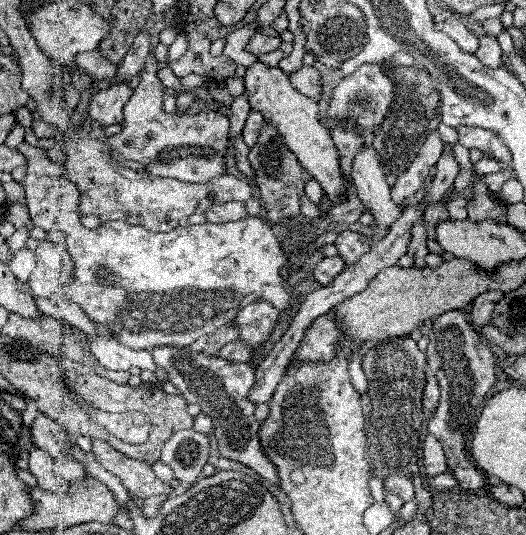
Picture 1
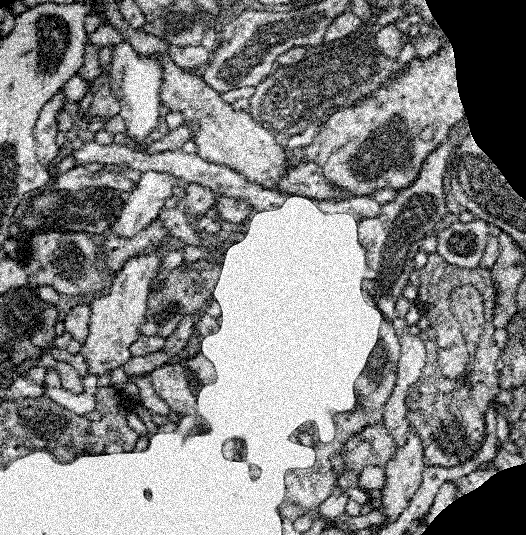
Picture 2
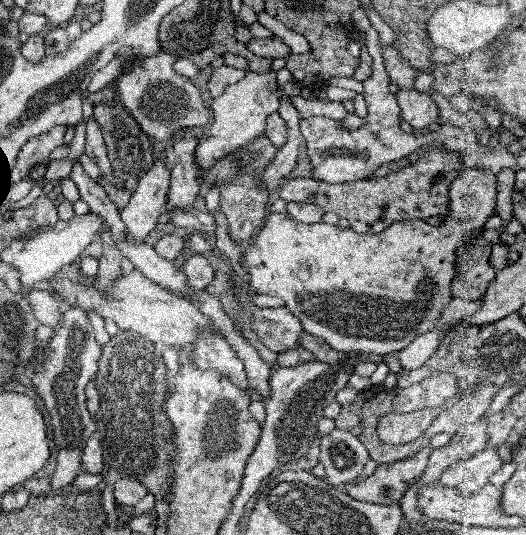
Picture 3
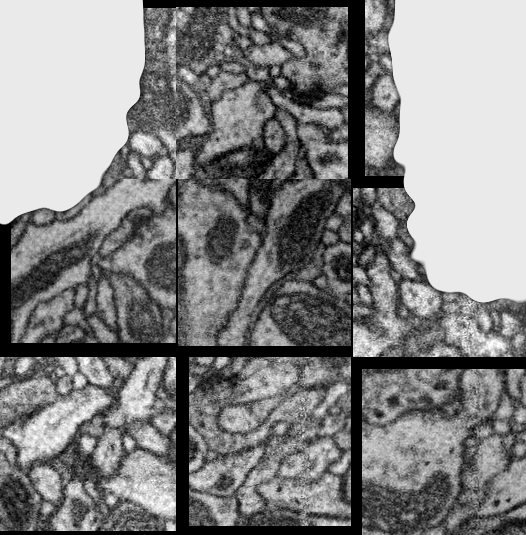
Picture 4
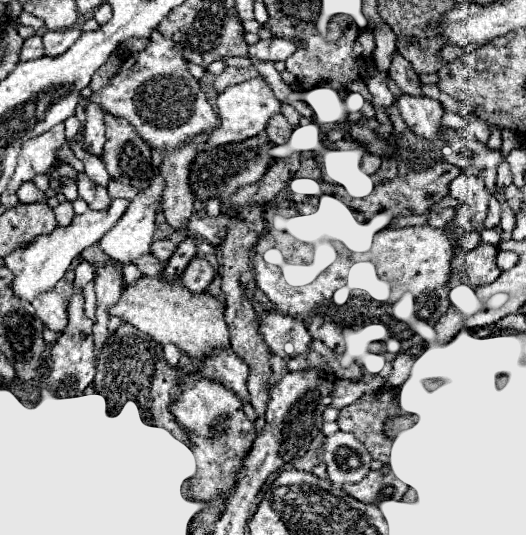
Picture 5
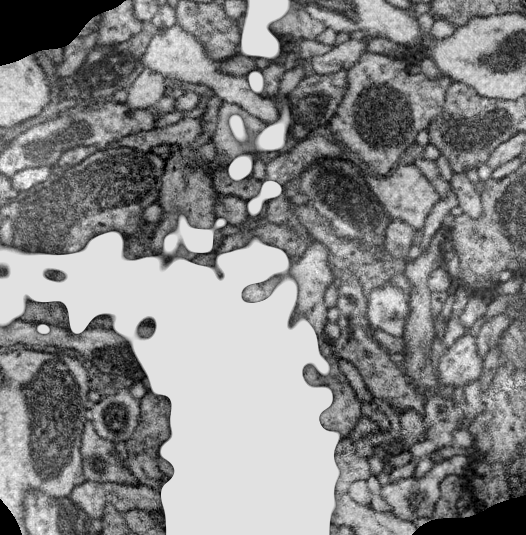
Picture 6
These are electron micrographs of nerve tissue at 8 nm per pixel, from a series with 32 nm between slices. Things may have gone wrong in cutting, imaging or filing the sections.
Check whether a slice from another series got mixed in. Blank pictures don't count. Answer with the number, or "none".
none

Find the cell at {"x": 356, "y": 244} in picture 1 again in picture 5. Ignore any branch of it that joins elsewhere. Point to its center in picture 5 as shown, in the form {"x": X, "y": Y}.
{"x": 163, "y": 249}

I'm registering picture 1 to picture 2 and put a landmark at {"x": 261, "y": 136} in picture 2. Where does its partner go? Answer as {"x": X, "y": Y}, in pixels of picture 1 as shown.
{"x": 377, "y": 331}

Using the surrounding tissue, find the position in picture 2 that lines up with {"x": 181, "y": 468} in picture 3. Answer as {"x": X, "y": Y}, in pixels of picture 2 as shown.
{"x": 397, "y": 98}

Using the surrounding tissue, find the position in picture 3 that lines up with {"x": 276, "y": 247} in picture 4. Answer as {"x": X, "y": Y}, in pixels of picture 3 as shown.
{"x": 274, "y": 436}

